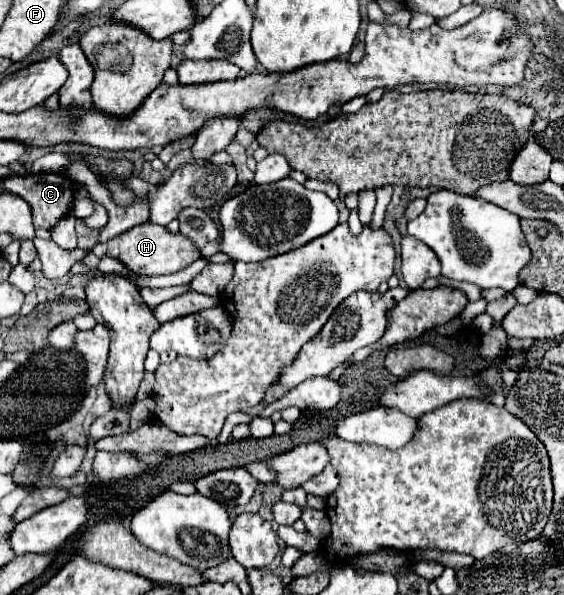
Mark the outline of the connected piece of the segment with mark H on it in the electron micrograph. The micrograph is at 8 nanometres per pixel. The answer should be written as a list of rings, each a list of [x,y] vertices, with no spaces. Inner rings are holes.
[[[139,224],[119,236],[115,236],[113,240],[105,242],[105,244],[97,244],[93,248],[93,252],[103,258],[103,256],[115,256],[119,260],[123,260],[125,266],[129,266],[129,270],[133,270],[135,274],[147,274],[147,276],[159,276],[159,274],[173,274],[177,270],[183,270],[185,266],[189,266],[191,262],[201,258],[201,250],[193,244],[193,240],[185,238],[183,234],[171,234],[167,228],[157,226],[157,224]]]

